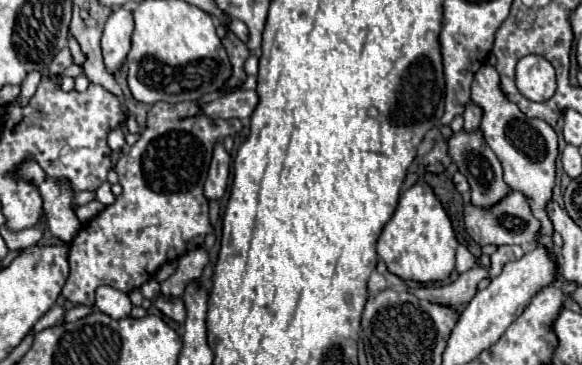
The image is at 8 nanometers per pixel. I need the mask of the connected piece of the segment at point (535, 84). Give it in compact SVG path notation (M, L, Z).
M524 56L516 66L518 90L532 102L546 102L556 90L556 70L542 56Z

